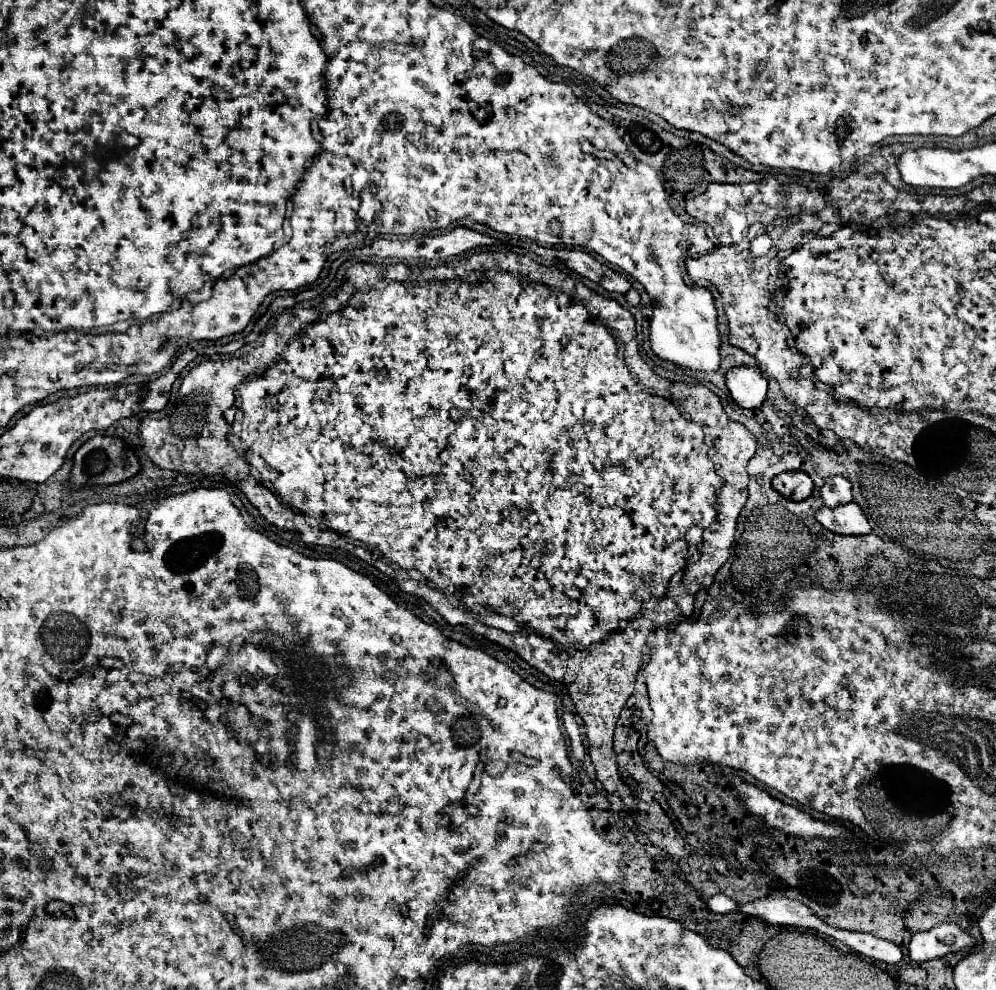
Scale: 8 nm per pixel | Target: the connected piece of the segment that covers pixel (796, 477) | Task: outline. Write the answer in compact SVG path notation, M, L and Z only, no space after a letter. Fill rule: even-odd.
M785 471L785 473L779 473L773 479L773 489L777 489L787 499L803 501L803 499L807 499L811 495L813 481L811 481L811 477L807 473L801 473L801 471Z

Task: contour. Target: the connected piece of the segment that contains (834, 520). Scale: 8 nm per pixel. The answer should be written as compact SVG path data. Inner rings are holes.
M851 501L847 505L839 505L835 509L823 507L817 511L815 519L825 529L839 533L839 535L867 535L867 533L871 533L871 525L855 501Z

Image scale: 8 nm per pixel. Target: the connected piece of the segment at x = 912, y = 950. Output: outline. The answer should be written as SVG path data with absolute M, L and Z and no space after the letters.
M941 923L929 931L913 933L907 949L913 963L925 963L947 953L971 949L975 941L957 923Z

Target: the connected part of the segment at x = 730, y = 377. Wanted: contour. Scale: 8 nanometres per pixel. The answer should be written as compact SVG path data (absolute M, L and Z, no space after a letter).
M735 367L725 373L733 401L743 409L757 409L765 401L767 379L759 367Z

